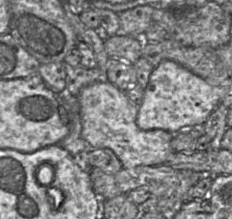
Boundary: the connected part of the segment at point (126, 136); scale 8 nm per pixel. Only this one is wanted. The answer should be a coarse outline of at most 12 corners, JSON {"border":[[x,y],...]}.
{"border":[[109,81],[78,95],[83,139],[123,168],[162,165],[172,134],[141,130]]}

